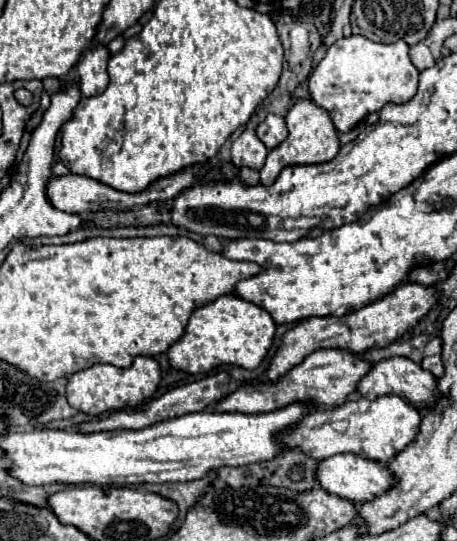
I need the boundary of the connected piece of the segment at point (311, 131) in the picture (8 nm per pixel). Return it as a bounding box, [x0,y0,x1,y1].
[259,101,339,183]

